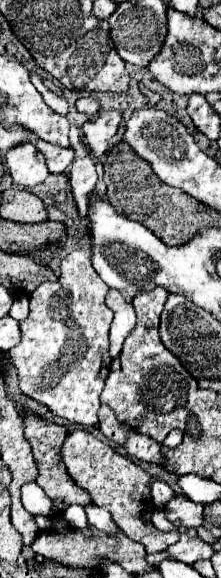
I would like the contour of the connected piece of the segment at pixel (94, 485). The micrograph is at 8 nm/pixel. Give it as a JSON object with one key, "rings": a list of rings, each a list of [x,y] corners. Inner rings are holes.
{"rings":[[[76,429],[74,433],[70,433],[66,437],[66,441],[62,445],[62,461],[66,463],[72,479],[90,493],[92,501],[96,505],[108,509],[112,513],[112,519],[118,523],[118,527],[128,537],[142,543],[148,553],[164,551],[166,547],[170,547],[172,543],[178,541],[180,533],[176,533],[176,531],[162,533],[150,521],[152,511],[154,511],[150,489],[148,489],[150,475],[142,467],[132,463],[128,457],[120,455],[116,449],[106,445],[102,439],[94,437],[86,429]]]}

